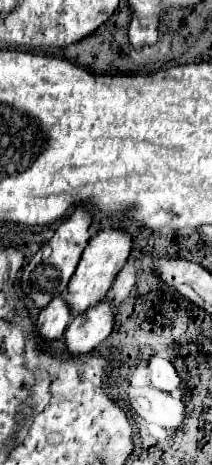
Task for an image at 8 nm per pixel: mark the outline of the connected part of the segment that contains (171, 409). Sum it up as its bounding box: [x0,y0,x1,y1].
[124,385,188,431]

